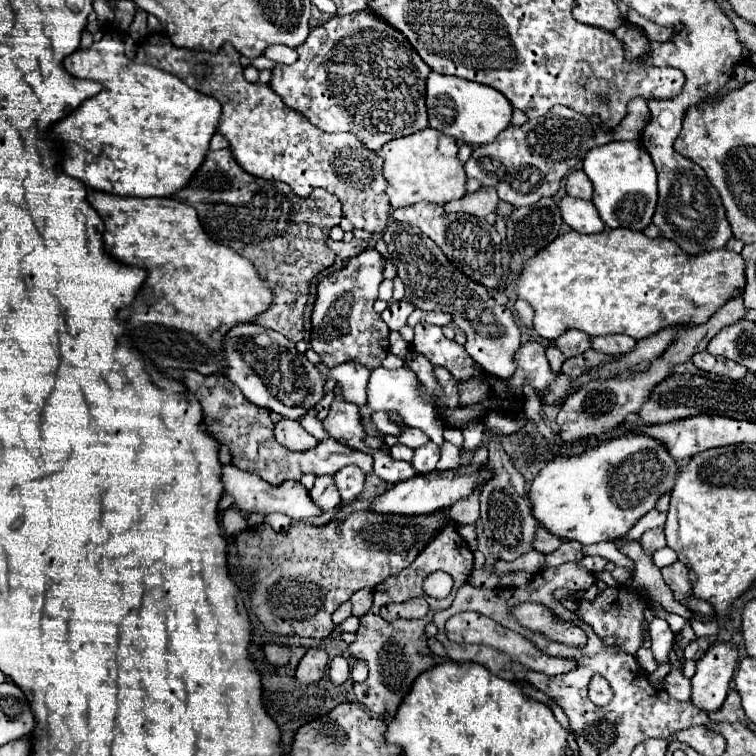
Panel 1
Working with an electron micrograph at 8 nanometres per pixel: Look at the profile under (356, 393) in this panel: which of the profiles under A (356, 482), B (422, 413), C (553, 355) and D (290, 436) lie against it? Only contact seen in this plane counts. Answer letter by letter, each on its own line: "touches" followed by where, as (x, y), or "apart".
A: apart
B: touches (366, 387)
C: apart
D: apart

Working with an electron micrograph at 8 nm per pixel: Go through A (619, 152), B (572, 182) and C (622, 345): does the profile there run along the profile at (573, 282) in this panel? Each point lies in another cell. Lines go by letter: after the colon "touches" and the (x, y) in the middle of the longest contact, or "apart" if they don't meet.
A: touches (625, 227)
B: apart
C: touches (615, 333)

